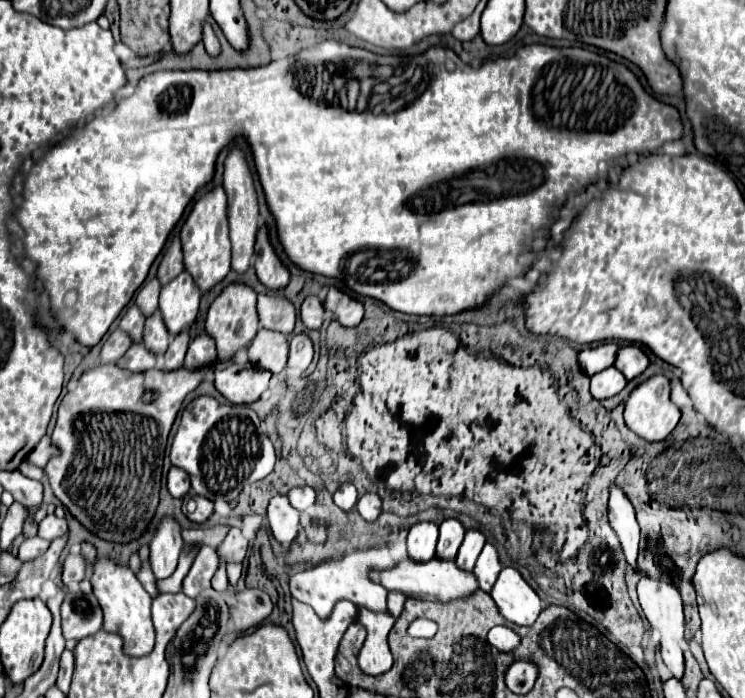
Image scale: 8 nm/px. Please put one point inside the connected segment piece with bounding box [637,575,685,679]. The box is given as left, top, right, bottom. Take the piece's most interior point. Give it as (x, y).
(661, 601)

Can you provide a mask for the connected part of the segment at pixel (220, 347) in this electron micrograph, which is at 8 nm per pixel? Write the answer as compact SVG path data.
M231 283L227 285L217 299L211 303L207 313L207 333L215 337L217 341L217 355L223 361L231 361L237 351L245 349L251 339L255 337L259 329L259 317L257 317L257 293L245 285L245 283Z

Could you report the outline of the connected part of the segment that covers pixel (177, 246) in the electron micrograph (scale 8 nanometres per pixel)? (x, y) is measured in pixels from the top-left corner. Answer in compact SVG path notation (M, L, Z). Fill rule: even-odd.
M179 233L175 235L175 239L171 241L171 245L167 247L163 261L159 265L159 279L161 285L169 283L175 275L179 275L179 271L183 271L183 249L181 249L181 241L179 241Z

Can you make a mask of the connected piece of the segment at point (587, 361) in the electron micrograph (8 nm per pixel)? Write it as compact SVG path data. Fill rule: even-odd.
M603 343L599 347L583 349L577 353L579 367L587 375L595 375L595 373L599 373L599 371L603 371L615 363L615 351L617 351L615 343Z

